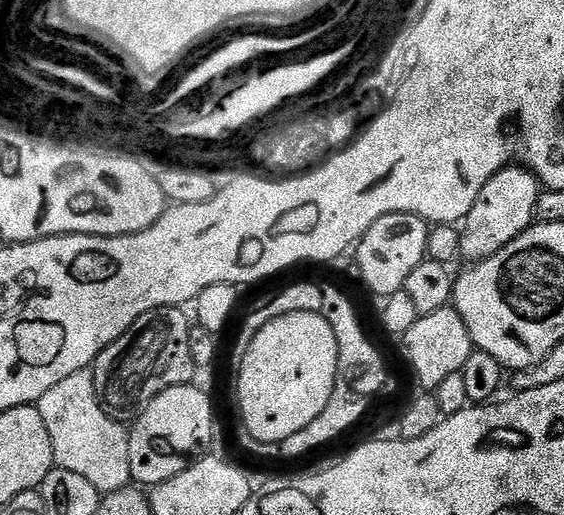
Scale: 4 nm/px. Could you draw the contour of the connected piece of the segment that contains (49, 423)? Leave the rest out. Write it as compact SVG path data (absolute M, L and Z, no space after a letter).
M91 370L70 373L66 381L58 381L58 385L40 399L38 406L42 421L46 421L46 433L50 433L56 467L70 469L70 473L86 477L86 481L102 493L125 490L133 482L129 432L125 428L123 431L120 428L123 426L100 403Z

